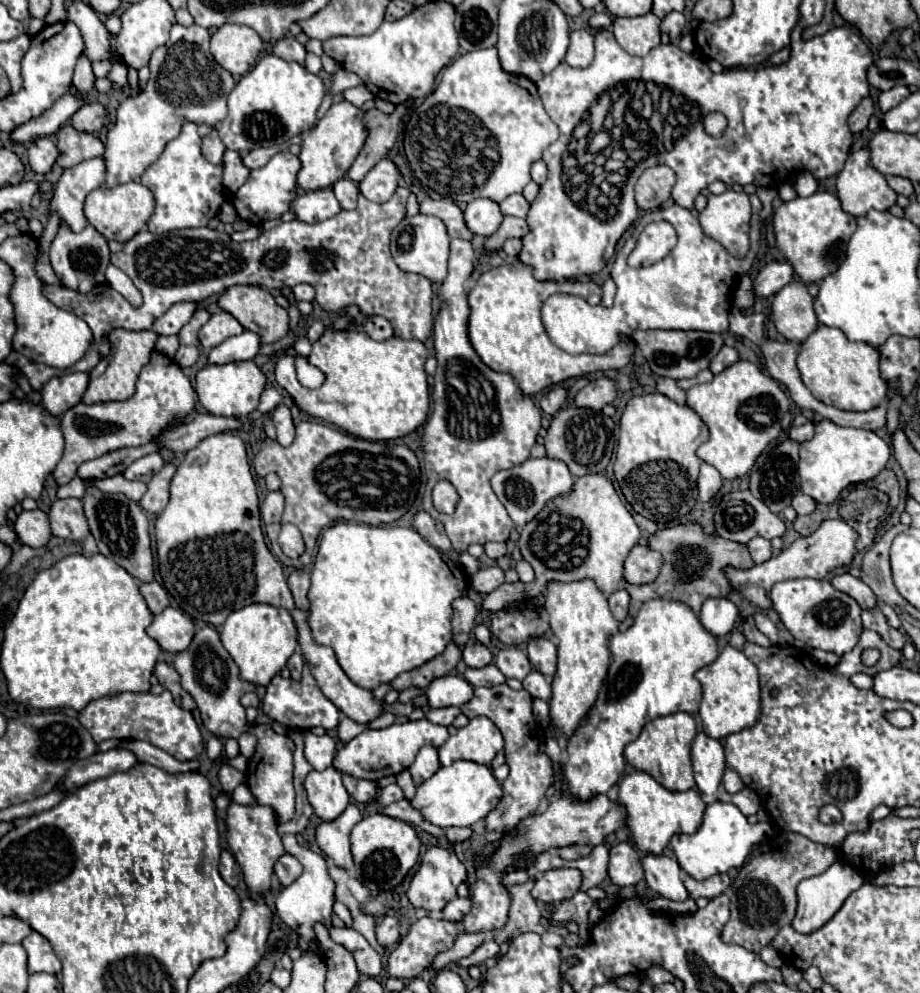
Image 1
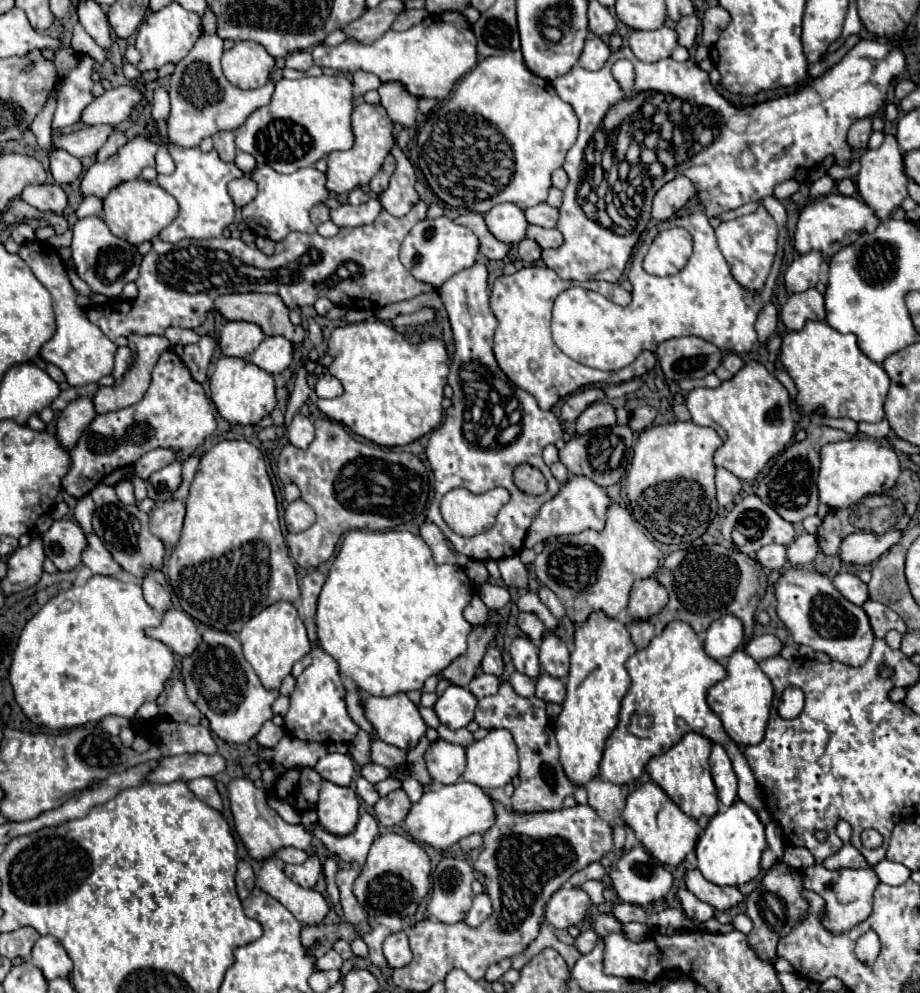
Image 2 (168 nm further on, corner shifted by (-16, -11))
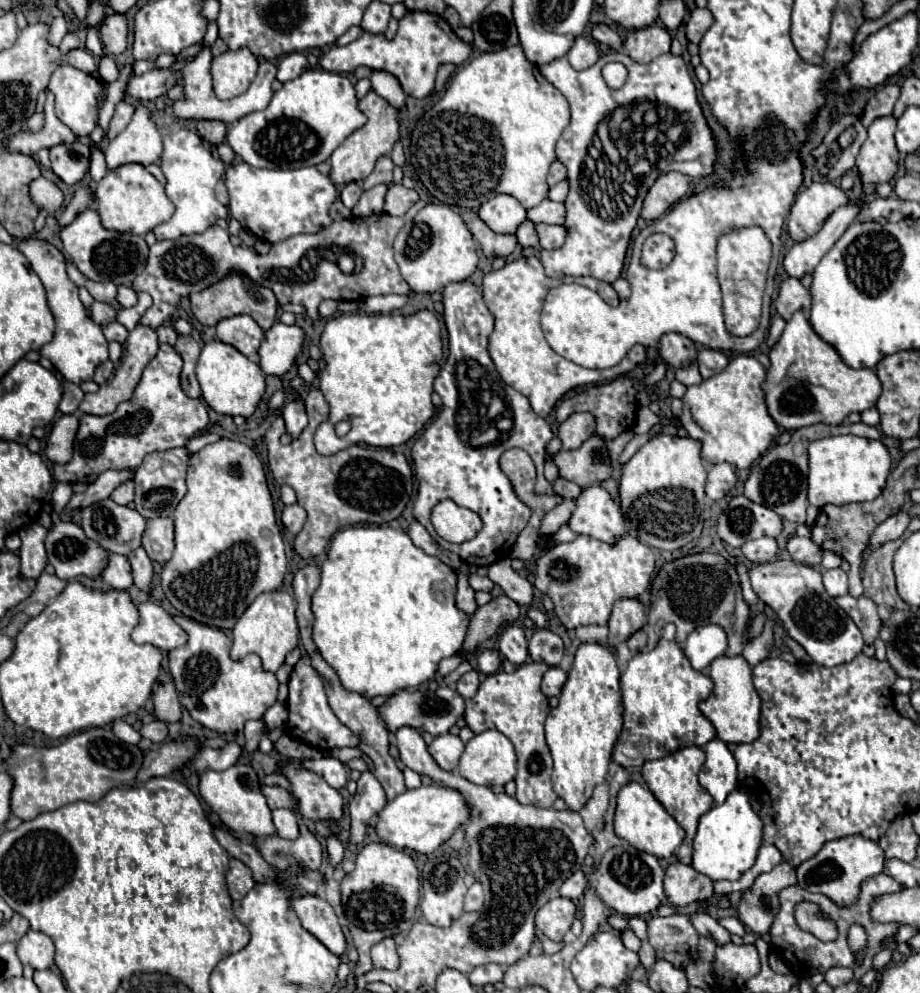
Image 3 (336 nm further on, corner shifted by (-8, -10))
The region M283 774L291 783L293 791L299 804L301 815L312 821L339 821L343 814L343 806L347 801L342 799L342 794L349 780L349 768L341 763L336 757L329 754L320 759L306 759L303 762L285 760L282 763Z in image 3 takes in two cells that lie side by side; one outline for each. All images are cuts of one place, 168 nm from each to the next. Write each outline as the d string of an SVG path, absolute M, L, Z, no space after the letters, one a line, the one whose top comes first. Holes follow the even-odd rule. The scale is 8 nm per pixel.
M329 754L323 755L320 759L306 759L301 762L303 769L308 769L328 783L329 787L334 787L344 791L349 780L349 768L345 763L341 763L336 757Z
M285 760L282 763L283 774L291 783L299 804L301 815L312 821L339 821L343 806L347 801L342 799L343 791L329 787L320 775L303 769L301 762Z

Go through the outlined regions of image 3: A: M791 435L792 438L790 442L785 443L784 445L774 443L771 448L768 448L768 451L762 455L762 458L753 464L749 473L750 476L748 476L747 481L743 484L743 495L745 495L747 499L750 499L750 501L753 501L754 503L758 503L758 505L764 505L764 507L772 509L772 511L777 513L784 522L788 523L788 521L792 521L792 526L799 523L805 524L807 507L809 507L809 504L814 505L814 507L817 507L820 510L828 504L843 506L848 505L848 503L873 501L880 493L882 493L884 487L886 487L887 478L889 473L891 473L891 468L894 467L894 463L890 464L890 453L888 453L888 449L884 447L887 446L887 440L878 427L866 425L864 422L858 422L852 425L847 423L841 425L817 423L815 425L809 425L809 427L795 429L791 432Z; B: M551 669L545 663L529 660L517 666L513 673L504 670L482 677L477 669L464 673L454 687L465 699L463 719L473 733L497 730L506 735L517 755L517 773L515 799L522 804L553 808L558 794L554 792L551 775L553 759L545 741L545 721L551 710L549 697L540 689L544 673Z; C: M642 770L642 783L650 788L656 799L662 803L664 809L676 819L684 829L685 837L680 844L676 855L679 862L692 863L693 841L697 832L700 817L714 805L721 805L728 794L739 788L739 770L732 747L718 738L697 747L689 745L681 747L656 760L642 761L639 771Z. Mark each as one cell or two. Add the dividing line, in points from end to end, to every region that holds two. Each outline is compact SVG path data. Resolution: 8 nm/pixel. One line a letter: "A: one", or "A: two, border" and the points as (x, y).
A: two, border (885, 442), (848, 433), (814, 440), (806, 449), (809, 503)
B: two, border (482, 677), (475, 693), (465, 700)
C: two, border (703, 747), (704, 762), (699, 770), (698, 781), (711, 797), (714, 804)

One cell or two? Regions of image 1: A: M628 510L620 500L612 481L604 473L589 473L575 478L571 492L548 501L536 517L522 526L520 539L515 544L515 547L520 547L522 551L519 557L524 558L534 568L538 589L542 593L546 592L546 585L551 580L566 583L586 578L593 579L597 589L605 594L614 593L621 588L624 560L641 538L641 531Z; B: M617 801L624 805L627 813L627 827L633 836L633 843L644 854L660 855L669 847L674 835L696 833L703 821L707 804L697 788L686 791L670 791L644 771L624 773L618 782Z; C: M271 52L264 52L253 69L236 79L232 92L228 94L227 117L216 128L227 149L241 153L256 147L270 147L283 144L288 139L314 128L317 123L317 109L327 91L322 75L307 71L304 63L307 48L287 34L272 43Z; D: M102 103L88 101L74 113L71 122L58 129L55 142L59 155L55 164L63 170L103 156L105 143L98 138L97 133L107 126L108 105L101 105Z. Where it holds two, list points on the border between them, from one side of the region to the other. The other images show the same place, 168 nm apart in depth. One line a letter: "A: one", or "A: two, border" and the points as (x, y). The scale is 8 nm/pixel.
A: one
B: one
C: two, border (271, 51), (281, 58), (294, 60), (304, 66)
D: two, border (70, 124), (73, 124), (81, 131), (96, 133)

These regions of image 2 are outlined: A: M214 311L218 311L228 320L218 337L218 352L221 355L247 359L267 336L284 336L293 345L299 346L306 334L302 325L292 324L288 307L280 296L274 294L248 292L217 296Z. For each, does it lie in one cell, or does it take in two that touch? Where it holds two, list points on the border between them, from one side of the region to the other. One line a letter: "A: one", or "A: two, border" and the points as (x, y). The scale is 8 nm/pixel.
A: two, border (228, 321), (252, 321), (261, 329), (265, 336)

